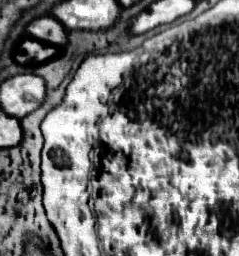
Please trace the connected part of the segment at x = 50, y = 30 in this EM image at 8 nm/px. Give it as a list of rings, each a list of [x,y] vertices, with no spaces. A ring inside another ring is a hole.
[[[38,17],[32,23],[26,25],[26,33],[38,41],[50,43],[50,45],[64,45],[66,43],[66,33],[60,21],[54,17]]]

